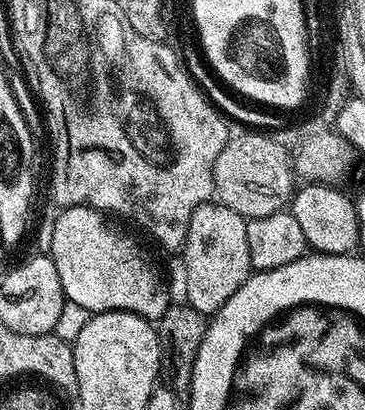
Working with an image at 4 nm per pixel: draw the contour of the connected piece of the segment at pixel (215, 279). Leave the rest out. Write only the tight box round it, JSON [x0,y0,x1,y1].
[180,203,252,315]

